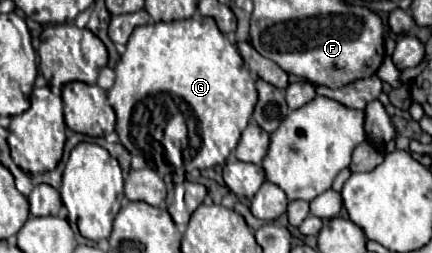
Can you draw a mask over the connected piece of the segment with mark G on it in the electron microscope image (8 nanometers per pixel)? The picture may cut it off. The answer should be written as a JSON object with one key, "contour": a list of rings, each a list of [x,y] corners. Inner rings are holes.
{"contour":[[[191,17],[137,27],[115,67],[115,85],[107,93],[107,99],[117,115],[115,131],[123,147],[131,155],[143,157],[147,167],[163,175],[163,165],[169,165],[169,171],[177,167],[163,139],[159,139],[175,117],[183,117],[187,127],[185,137],[181,137],[185,143],[179,141],[179,145],[173,145],[173,149],[185,147],[185,157],[179,157],[183,167],[191,171],[193,167],[209,169],[223,165],[253,115],[257,91],[255,79],[245,69],[237,47],[227,41],[215,21],[209,17]],[[191,121],[195,123],[195,135],[189,133]]]}

